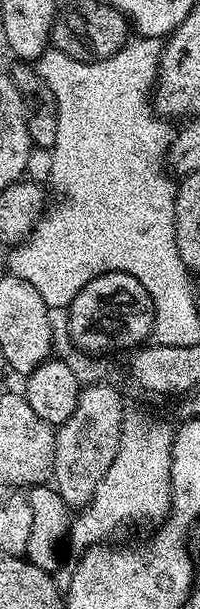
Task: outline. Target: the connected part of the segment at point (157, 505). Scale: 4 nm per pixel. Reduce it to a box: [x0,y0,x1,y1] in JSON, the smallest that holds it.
[68,417,174,549]

